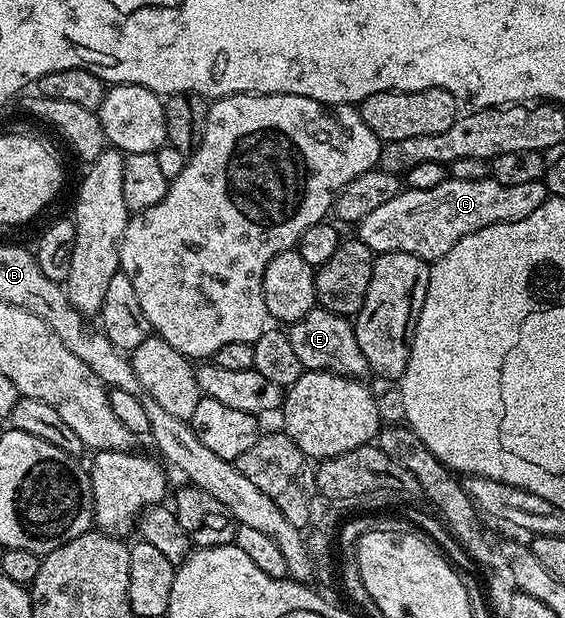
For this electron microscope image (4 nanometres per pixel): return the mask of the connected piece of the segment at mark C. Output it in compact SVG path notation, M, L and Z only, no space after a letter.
M447 178L431 190L402 190L384 206L371 210L367 218L356 225L356 239L362 240L375 254L402 252L415 254L420 260L432 262L443 258L459 238L483 230L483 226L519 222L527 214L535 214L547 198L544 180L523 182L519 186L503 186L498 180L459 182Z

